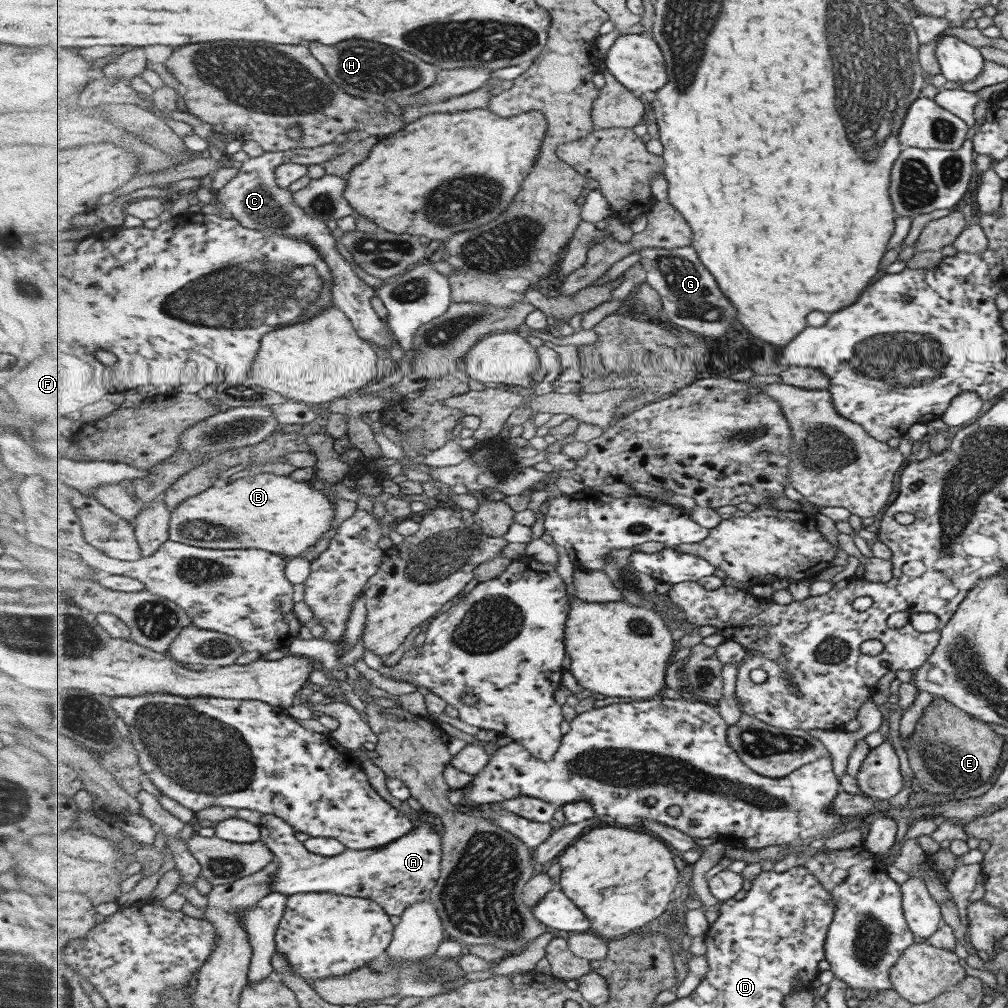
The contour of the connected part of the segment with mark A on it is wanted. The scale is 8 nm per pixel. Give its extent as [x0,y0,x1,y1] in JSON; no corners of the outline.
[261,814,443,916]

